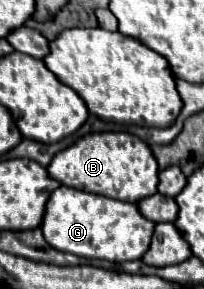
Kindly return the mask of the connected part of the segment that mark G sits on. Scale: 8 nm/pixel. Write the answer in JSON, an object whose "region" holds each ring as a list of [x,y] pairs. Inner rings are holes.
{"region":[[[61,185],[51,193],[41,225],[43,237],[53,249],[73,253],[79,257],[107,261],[141,259],[149,249],[153,229],[155,223],[145,219],[135,203],[109,199],[87,191],[77,191],[67,185]]]}

